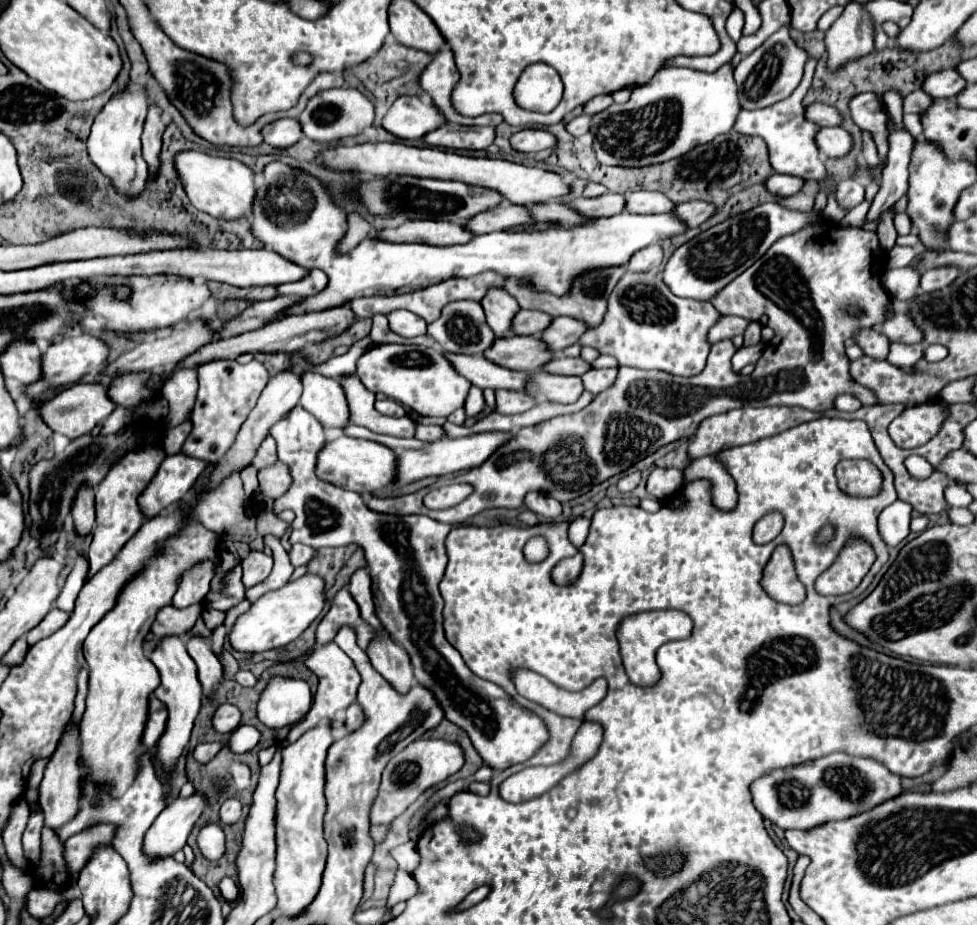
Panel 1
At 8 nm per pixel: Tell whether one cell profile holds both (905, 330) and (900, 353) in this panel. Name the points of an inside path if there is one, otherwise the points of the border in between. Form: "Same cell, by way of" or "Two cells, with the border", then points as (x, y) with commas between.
Two cells, with the border (890, 344), (913, 344), (923, 342)

